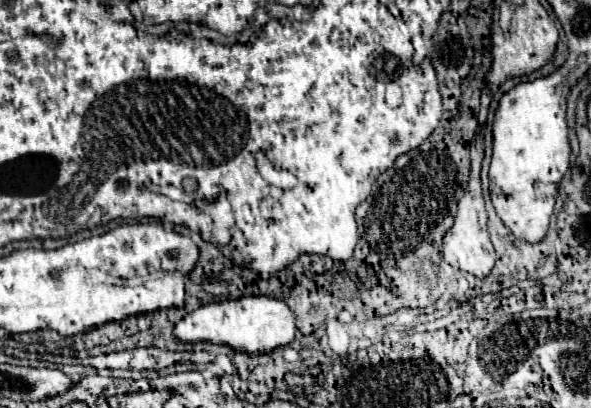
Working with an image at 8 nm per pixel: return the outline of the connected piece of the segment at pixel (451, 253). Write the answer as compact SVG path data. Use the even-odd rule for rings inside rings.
M473 158L471 160L469 188L467 188L465 196L459 200L455 224L451 226L451 230L443 238L443 258L445 258L445 262L451 264L453 268L471 272L477 278L485 278L491 272L493 264L495 264L495 250L493 250L493 244L489 240L487 212L485 212L485 202L483 202L483 196L481 196L481 180L479 180L481 162L483 162L483 158Z

